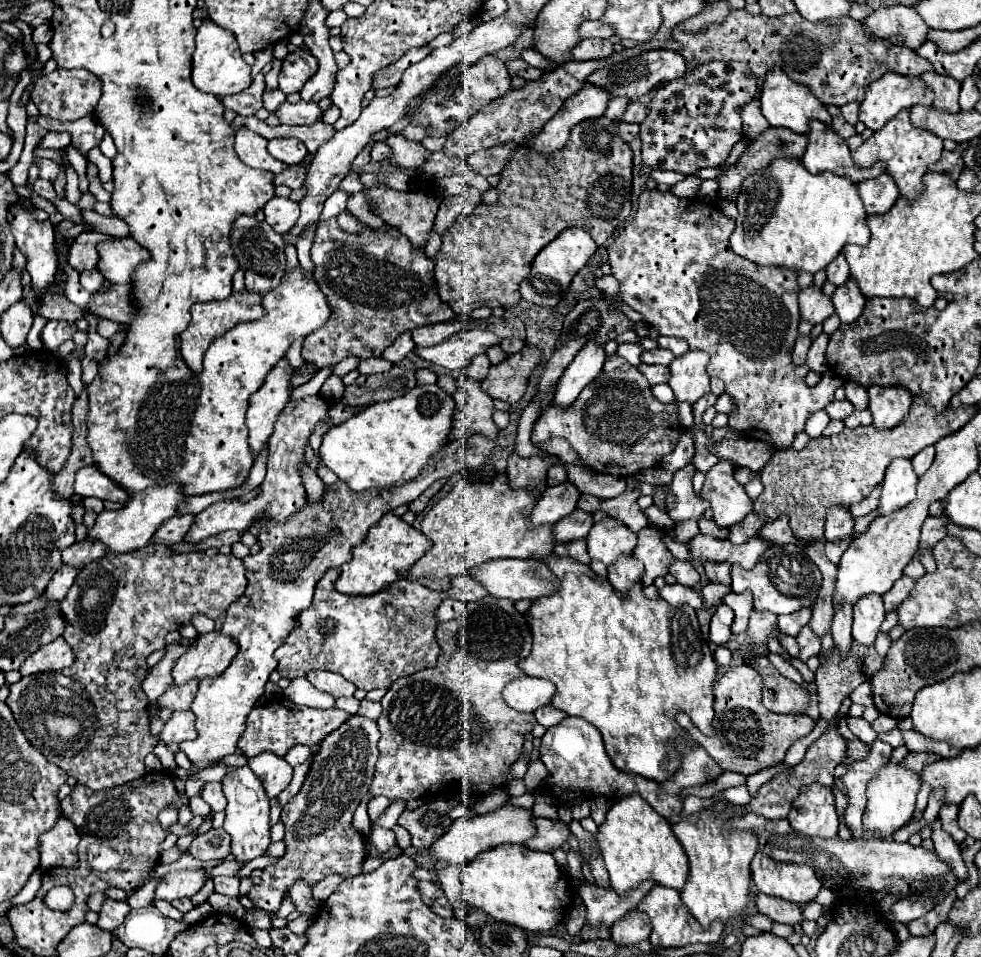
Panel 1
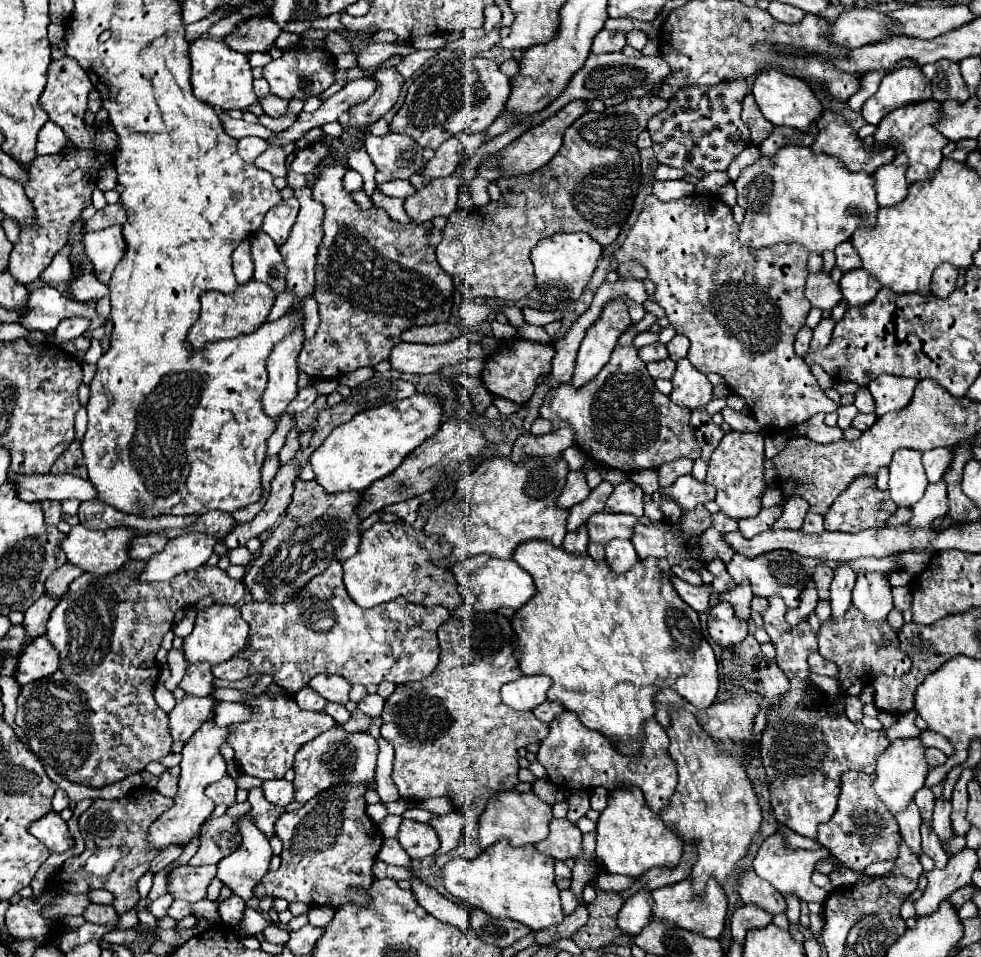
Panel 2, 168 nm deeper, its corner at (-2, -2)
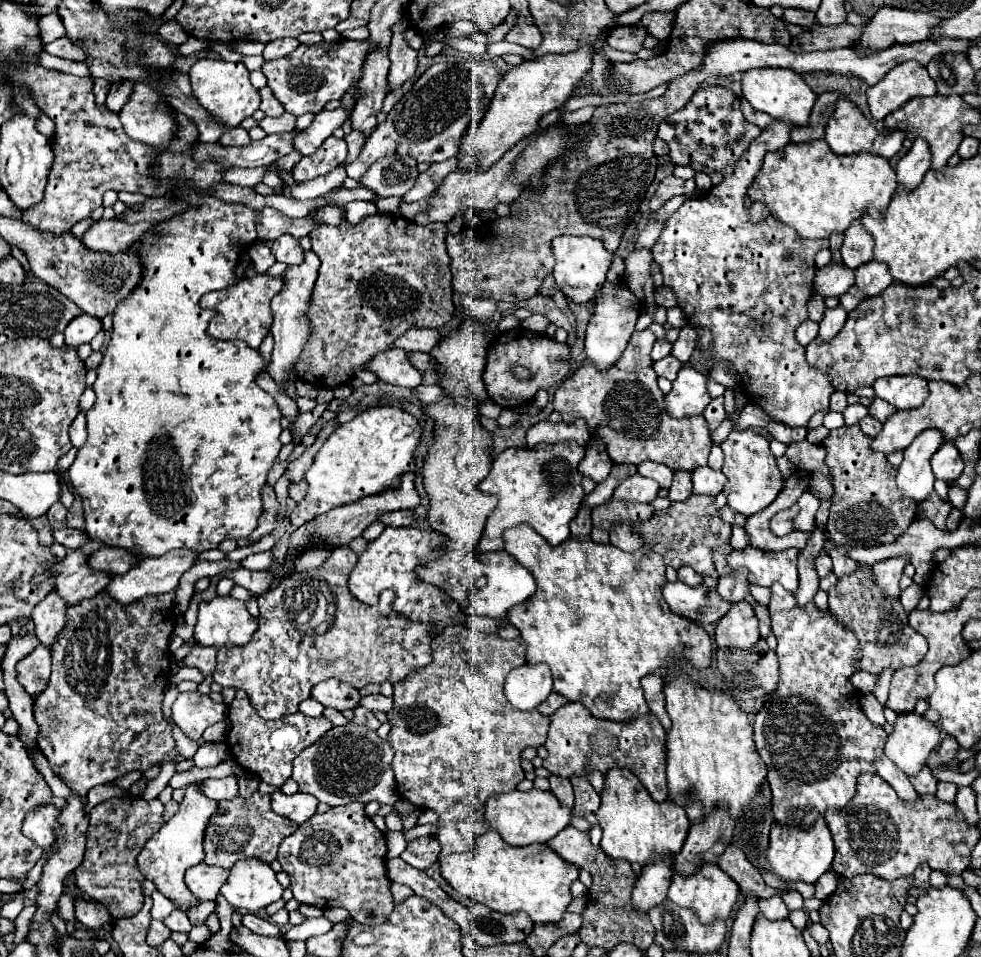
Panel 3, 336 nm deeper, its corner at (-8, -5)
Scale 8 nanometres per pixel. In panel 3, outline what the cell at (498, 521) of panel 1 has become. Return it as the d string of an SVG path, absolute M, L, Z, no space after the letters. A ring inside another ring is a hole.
M562 441L556 445L538 445L532 449L506 449L500 455L492 459L492 467L486 479L480 481L480 491L496 495L498 505L492 509L492 515L488 517L486 529L482 533L482 539L474 553L486 553L486 551L500 551L504 549L504 531L516 525L530 525L534 531L538 531L550 545L560 545L570 537L570 521L576 517L580 503L584 499L582 491L582 475L578 473L578 463L584 457L584 447L580 447L574 441Z

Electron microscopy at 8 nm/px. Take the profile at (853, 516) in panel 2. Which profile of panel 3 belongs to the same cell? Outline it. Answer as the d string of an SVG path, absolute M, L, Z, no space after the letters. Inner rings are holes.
M844 425L840 429L834 429L824 439L828 451L826 465L830 467L834 485L830 519L826 523L826 537L842 545L890 543L904 533L916 513L916 503L902 497L896 487L896 469L886 461L886 455L870 449L870 441L872 439L864 435L858 425Z

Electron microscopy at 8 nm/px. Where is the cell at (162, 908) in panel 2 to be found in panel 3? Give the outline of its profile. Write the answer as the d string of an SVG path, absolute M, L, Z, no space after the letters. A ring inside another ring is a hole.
M154 891L152 899L154 899L154 907L150 913L152 913L152 919L156 919L156 921L166 919L176 909L174 903L170 903L170 899L166 899L166 895L162 895L160 891Z

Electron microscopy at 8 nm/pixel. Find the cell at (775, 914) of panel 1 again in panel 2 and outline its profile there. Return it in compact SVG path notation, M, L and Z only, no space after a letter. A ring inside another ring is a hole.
M746 870L738 876L738 894L744 900L744 904L758 904L770 914L786 912L786 902L782 894L772 888L766 880L762 880L754 870Z

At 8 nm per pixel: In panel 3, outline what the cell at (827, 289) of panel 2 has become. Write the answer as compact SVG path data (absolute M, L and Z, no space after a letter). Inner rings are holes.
M830 263L816 271L814 289L824 299L828 297L842 297L854 285L854 271L846 265Z

